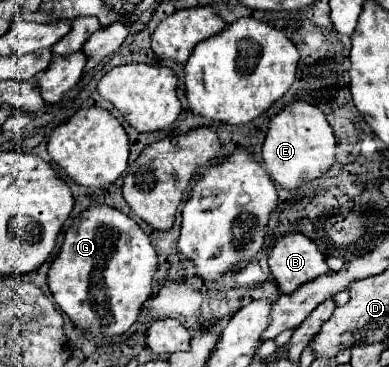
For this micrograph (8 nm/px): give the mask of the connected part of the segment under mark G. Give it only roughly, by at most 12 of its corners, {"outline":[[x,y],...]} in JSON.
{"outline":[[99,205],[65,233],[49,289],[73,325],[123,335],[157,253]]}

